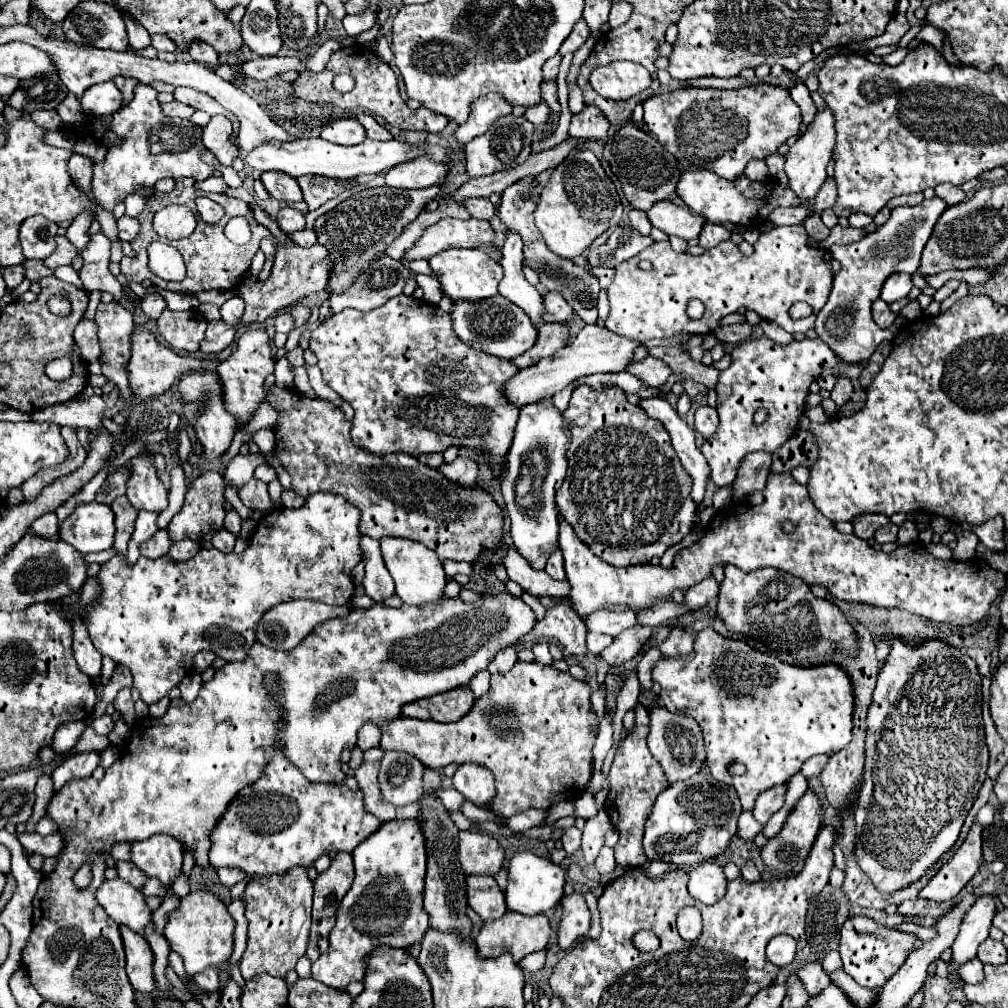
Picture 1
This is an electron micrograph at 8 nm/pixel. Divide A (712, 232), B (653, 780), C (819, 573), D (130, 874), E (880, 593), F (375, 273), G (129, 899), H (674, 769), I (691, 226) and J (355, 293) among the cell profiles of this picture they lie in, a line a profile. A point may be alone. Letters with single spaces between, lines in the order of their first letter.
A
B
C E
D
F J
G
H
I

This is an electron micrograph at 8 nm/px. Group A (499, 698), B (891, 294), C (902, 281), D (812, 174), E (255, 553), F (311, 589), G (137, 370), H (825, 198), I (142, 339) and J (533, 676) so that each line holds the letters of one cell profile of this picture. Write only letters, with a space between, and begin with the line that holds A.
A J
B C
D
E F
G I
H

